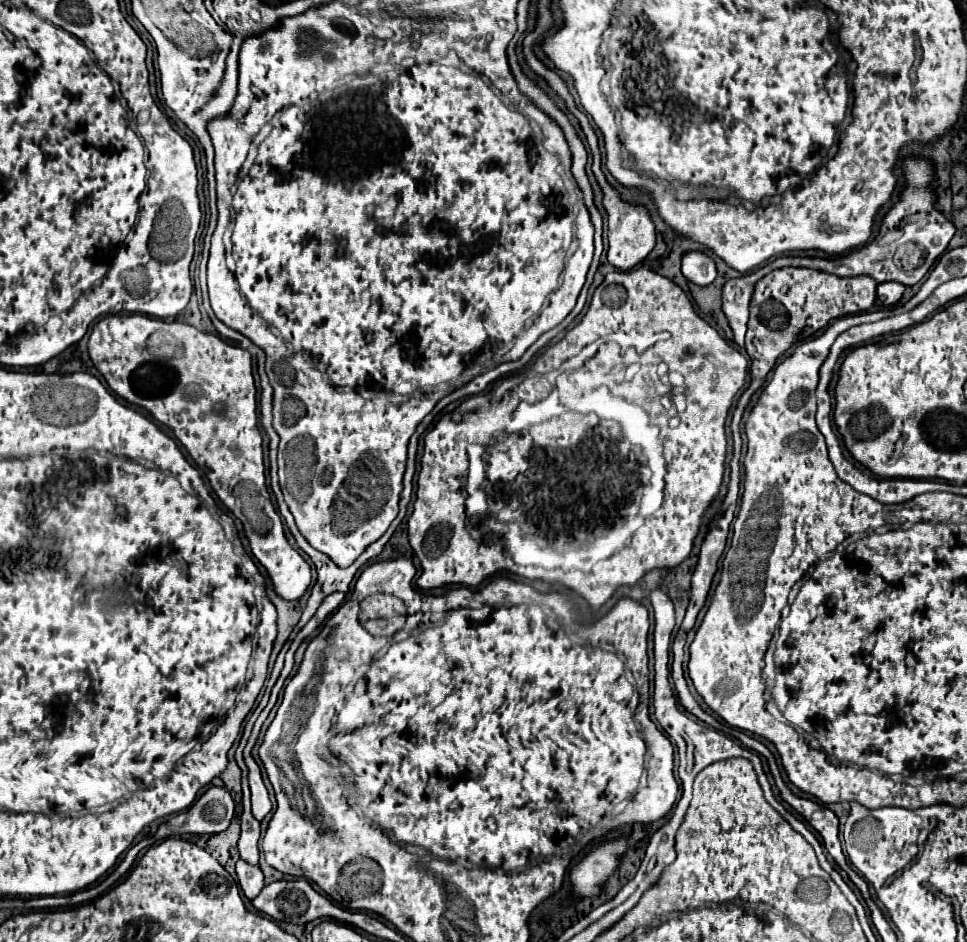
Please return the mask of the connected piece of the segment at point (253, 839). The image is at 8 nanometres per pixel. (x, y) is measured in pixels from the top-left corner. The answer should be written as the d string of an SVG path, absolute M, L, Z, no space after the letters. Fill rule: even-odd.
M245 809L241 815L241 837L239 837L239 853L241 859L249 865L257 865L259 861L259 821L253 819L253 815Z

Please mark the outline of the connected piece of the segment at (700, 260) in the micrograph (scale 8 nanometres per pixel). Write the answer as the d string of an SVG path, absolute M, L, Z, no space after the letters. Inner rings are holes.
M699 251L683 255L683 275L695 285L711 285L717 277L717 269L711 257Z

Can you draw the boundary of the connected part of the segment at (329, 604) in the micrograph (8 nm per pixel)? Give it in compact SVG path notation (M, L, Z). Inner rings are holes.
M333 593L333 595L329 595L323 603L321 603L321 607L319 607L319 611L317 611L317 621L321 623L321 621L325 621L341 603L343 603L343 599L345 599L345 593Z

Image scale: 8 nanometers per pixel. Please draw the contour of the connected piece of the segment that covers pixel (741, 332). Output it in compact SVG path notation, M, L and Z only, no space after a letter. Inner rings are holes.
M765 265L759 271L751 275L743 275L737 279L729 279L723 287L723 313L729 319L729 325L735 333L735 343L739 347L745 347L745 331L747 331L747 319L749 319L749 303L755 291L755 283L763 279L767 273L777 269L777 265Z

